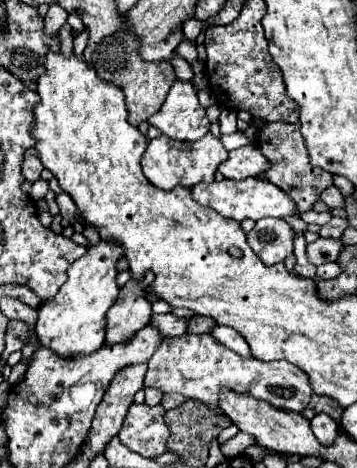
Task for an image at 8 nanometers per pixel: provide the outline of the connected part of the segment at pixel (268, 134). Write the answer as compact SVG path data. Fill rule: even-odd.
M272 122L272 124L262 126L256 144L264 152L264 156L272 162L272 168L266 174L262 174L262 178L268 178L270 182L274 182L282 190L286 190L286 194L290 194L290 198L294 198L296 208L300 212L312 210L312 206L320 200L322 190L332 186L332 174L324 172L324 170L318 170L316 166L310 164L308 148L306 148L304 136L300 134L300 124L298 122L296 124Z

